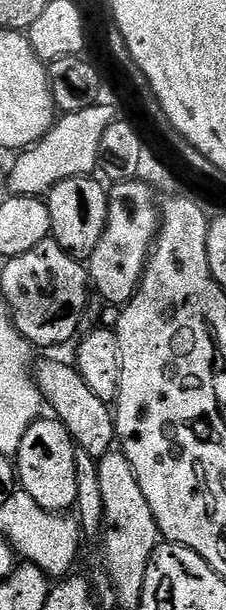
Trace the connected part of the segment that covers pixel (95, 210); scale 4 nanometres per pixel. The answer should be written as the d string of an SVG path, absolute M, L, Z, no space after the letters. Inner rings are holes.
M90 175L69 177L58 183L45 196L45 202L49 209L49 221L51 222L50 238L59 243L61 249L65 249L73 258L80 261L90 260L93 249L97 249L107 228L108 188L102 187L97 180L98 178Z

